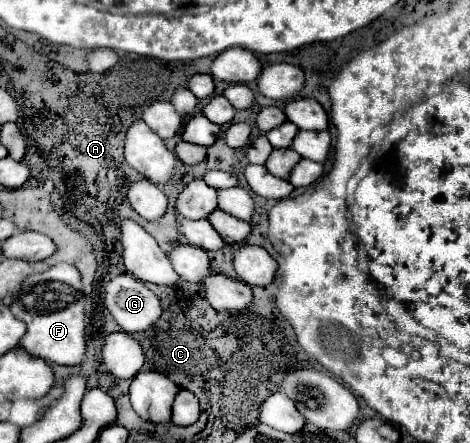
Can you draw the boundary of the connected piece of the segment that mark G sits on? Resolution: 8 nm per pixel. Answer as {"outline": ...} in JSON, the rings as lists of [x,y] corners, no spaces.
{"outline":[[[130,274],[116,276],[106,284],[104,304],[124,332],[152,328],[162,316],[158,296],[142,280]]]}

